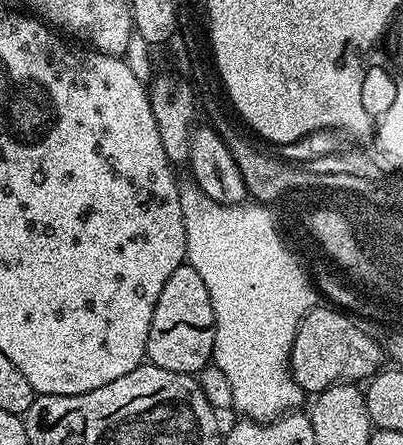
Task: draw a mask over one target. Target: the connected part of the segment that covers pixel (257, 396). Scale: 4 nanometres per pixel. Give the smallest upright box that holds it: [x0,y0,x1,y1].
[179,183,317,423]

